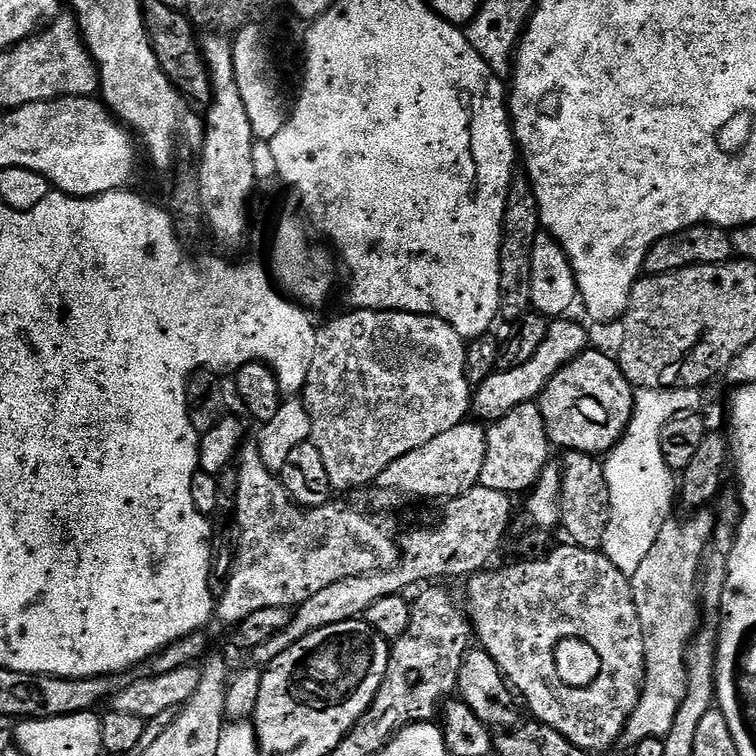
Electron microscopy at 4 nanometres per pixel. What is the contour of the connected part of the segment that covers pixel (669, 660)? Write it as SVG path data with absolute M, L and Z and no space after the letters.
M692 510L689 516L677 515L666 521L650 554L643 559L641 566L631 576L634 606L638 606L638 618L642 622L644 635L644 688L640 692L640 700L632 711L632 717L620 735L619 743L625 744L628 750L635 749L638 742L646 738L663 740L670 734L670 726L674 726L674 717L678 714L678 706L682 706L682 698L686 698L686 650L702 623L702 608L698 597L702 592L700 567L704 564L704 551L716 535L716 517L708 510Z

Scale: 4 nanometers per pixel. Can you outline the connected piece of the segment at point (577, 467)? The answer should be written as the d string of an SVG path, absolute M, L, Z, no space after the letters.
M571 450L563 453L562 494L560 495L559 527L569 536L571 543L577 548L585 548L591 552L603 546L603 534L610 520L610 493L606 482L603 463L595 456L586 456L582 452Z

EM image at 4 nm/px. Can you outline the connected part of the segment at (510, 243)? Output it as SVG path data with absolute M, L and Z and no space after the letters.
M513 175L512 185L506 198L504 233L500 243L500 277L498 278L498 302L501 321L514 322L532 308L532 286L530 283L530 254L534 254L534 238L542 231L538 198L534 198L532 183L527 175Z

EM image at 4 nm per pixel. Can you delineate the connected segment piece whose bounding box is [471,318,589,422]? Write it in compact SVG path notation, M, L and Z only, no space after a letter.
M556 318L551 321L546 330L546 339L542 346L538 346L538 351L530 362L522 362L522 366L514 366L514 370L499 370L492 373L486 382L482 382L475 389L472 397L471 411L475 419L480 422L491 422L510 414L514 406L522 406L539 401L544 387L574 358L578 358L589 347L588 332L576 320L572 318Z

